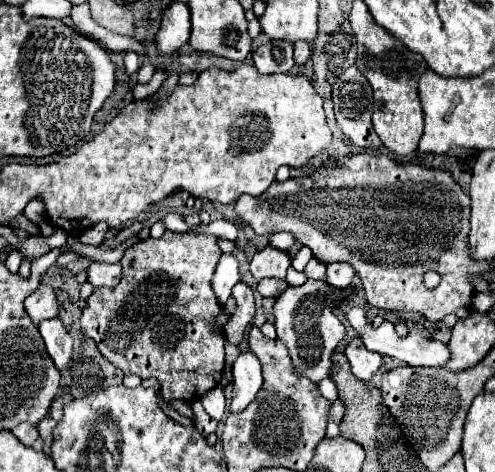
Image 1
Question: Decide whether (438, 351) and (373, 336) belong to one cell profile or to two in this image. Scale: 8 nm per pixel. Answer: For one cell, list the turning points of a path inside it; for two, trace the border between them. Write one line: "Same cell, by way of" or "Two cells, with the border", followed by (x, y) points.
Same cell, by way of (406, 346)

